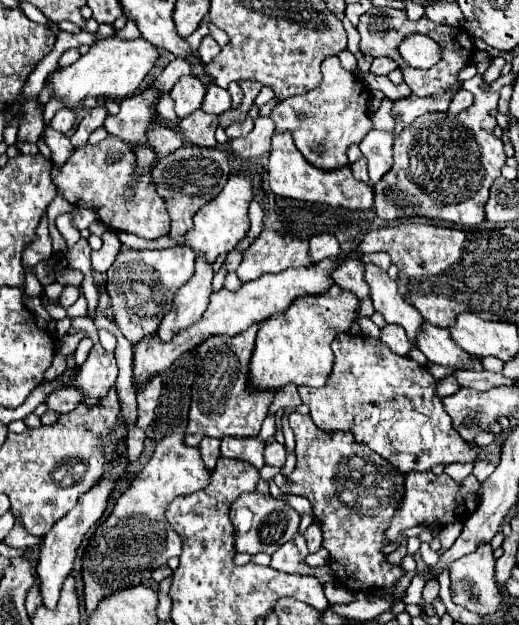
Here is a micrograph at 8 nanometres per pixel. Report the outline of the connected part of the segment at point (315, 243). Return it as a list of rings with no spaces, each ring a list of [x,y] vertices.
[[[316,235],[310,239],[308,255],[316,263],[316,261],[320,261],[320,253],[342,253],[342,249],[332,235]]]

